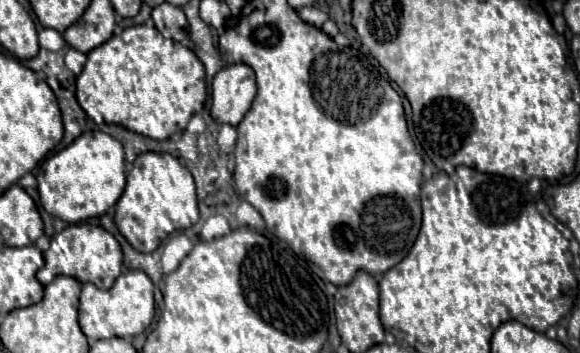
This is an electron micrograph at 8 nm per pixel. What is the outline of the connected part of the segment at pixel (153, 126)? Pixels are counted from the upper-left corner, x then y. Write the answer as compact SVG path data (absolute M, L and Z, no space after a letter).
M154 24L126 28L120 36L112 36L102 46L88 52L88 62L76 78L76 98L86 115L97 125L120 124L136 134L152 140L168 140L186 130L192 114L204 109L206 102L206 72L200 58L180 42L164 38Z

